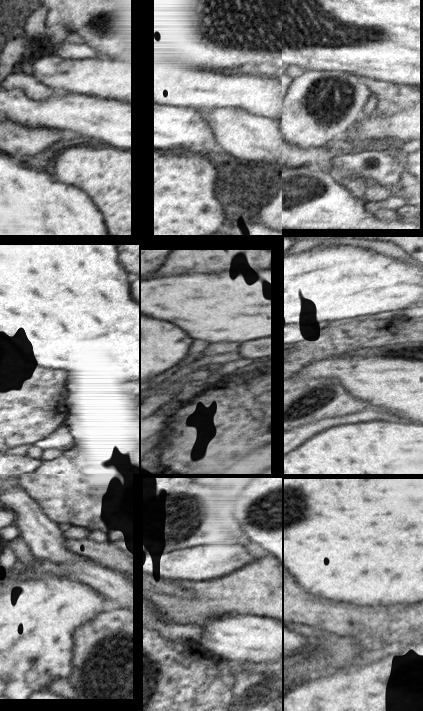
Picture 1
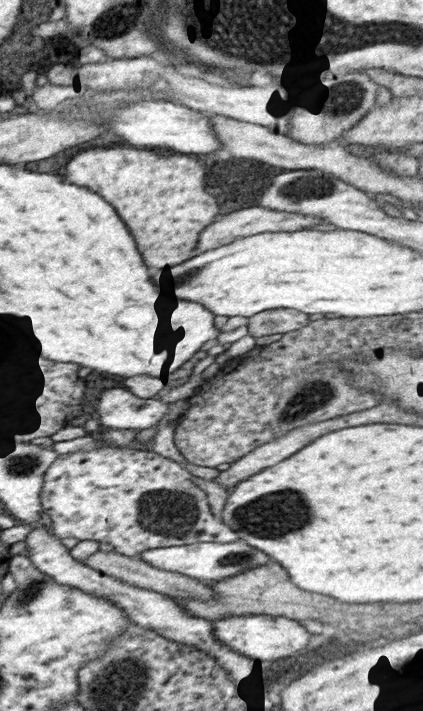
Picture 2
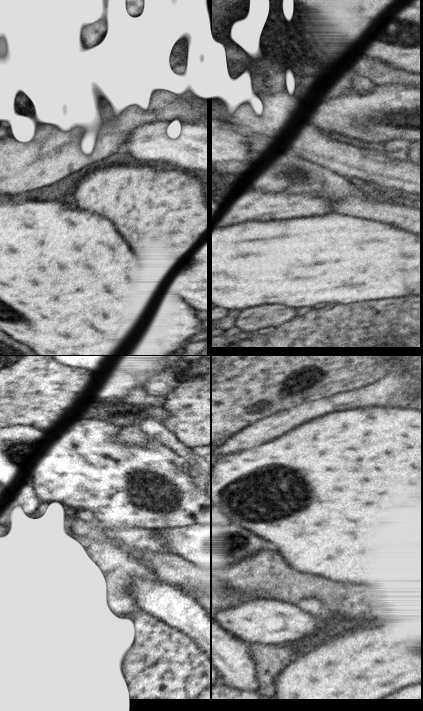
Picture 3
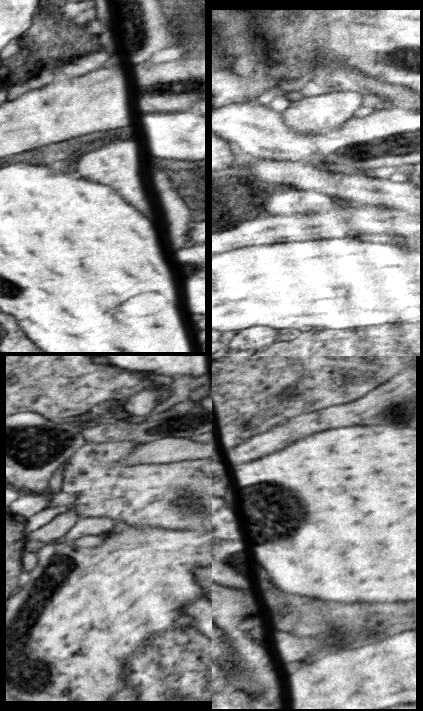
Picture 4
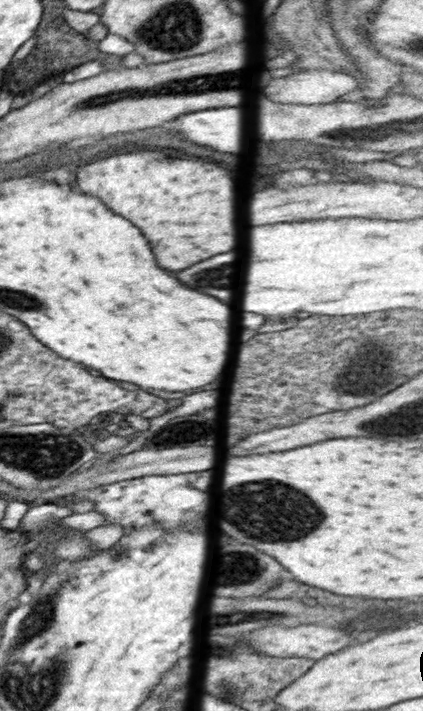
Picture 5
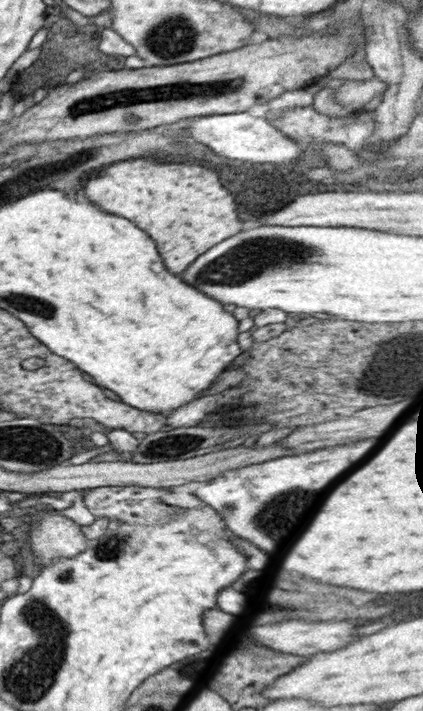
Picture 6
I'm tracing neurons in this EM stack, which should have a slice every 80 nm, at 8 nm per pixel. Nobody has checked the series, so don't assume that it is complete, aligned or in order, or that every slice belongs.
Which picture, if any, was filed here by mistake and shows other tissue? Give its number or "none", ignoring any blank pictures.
none

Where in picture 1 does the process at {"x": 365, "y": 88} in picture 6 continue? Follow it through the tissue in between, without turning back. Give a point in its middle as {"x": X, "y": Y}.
{"x": 317, "y": 107}

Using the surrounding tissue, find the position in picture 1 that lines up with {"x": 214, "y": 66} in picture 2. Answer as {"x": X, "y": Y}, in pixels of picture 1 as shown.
{"x": 231, "y": 57}

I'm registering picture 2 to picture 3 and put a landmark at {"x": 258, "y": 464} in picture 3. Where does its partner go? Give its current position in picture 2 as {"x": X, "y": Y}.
{"x": 271, "y": 483}

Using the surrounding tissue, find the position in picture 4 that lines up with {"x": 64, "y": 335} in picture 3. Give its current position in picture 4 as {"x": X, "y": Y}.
{"x": 53, "y": 307}

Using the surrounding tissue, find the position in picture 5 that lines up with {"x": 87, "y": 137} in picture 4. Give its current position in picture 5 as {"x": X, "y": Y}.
{"x": 85, "y": 146}

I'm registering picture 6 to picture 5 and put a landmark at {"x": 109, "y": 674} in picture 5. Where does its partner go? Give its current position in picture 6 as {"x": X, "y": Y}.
{"x": 97, "y": 666}

